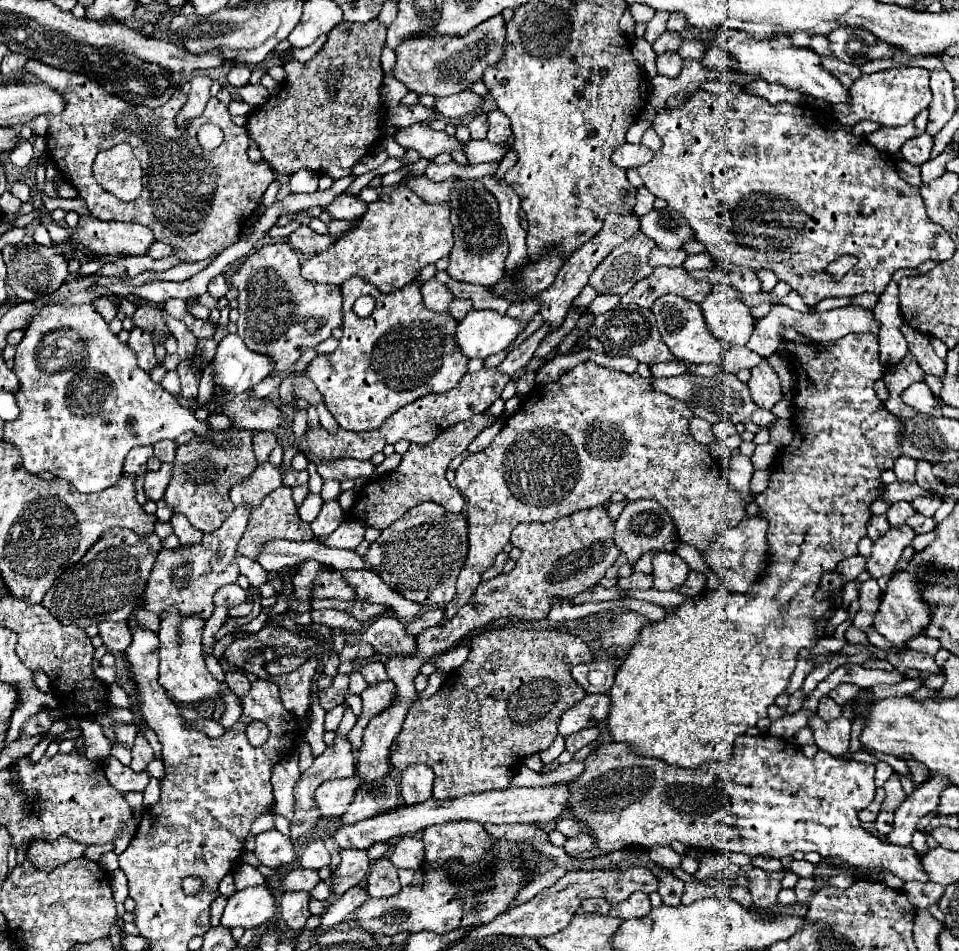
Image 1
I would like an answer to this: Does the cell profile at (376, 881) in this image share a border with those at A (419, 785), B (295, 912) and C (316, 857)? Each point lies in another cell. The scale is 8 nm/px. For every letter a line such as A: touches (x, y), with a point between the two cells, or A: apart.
A: apart
B: apart
C: apart

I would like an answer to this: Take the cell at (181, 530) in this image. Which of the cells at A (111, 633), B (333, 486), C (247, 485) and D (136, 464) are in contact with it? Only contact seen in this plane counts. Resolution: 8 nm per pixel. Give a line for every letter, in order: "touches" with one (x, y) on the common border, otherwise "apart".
A: apart
B: apart
C: apart
D: apart

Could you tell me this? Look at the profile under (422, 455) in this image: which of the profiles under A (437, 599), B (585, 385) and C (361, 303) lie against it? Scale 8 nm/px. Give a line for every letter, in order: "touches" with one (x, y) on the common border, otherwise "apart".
A: touches (421, 503)
B: touches (459, 492)
C: apart

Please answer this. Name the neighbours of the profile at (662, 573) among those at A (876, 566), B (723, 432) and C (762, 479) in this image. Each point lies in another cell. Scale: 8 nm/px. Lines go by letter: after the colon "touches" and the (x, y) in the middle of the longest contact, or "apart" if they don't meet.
A: apart
B: apart
C: apart

